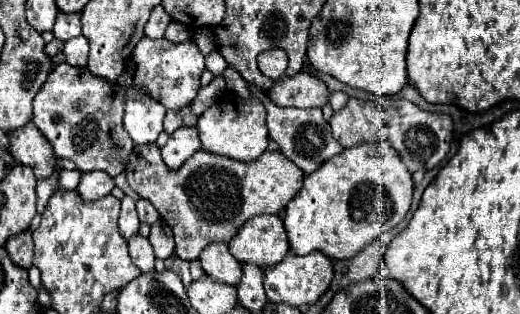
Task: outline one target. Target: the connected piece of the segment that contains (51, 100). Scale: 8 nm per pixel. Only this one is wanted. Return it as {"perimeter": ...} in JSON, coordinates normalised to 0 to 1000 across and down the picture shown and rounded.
{"perimeter":[[[115,201],[65,309],[62,385],[96,449],[108,500],[142,513],[154,545],[200,545],[223,564],[238,545],[250,475],[258,468],[235,392],[242,309],[246,277],[196,258],[162,213]]]}

